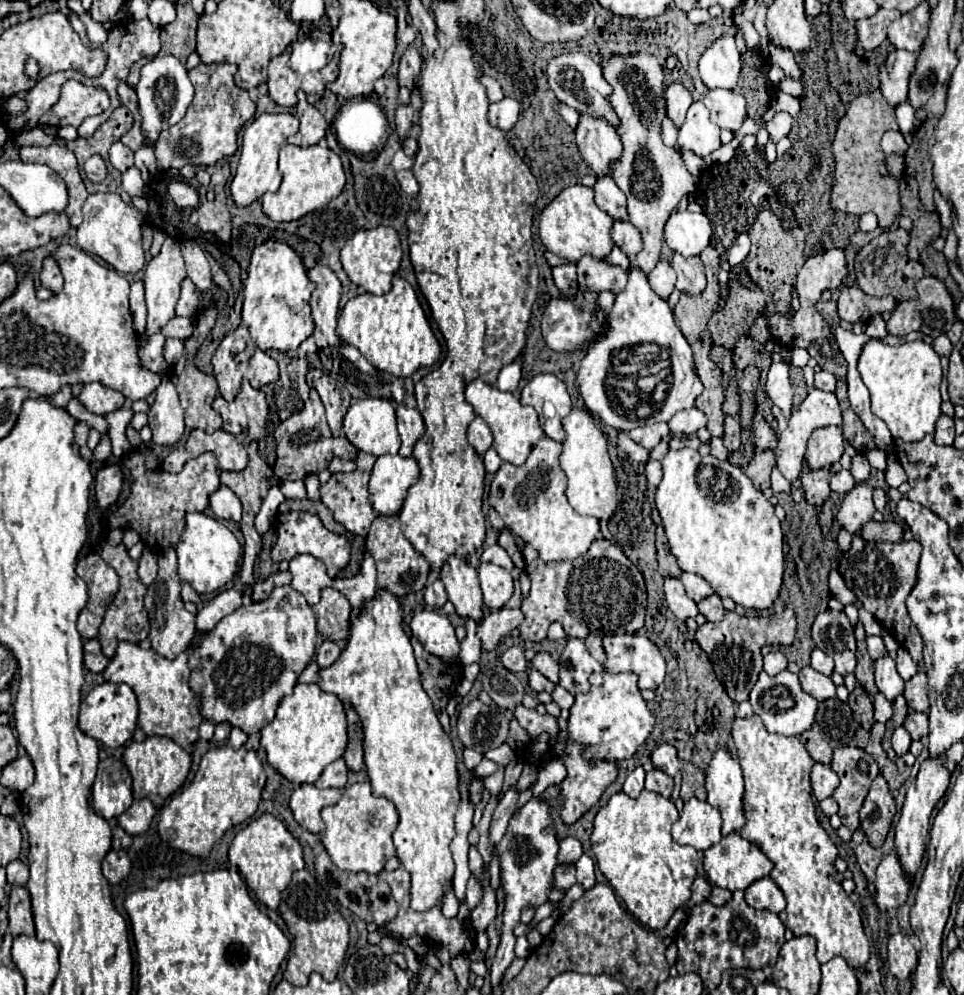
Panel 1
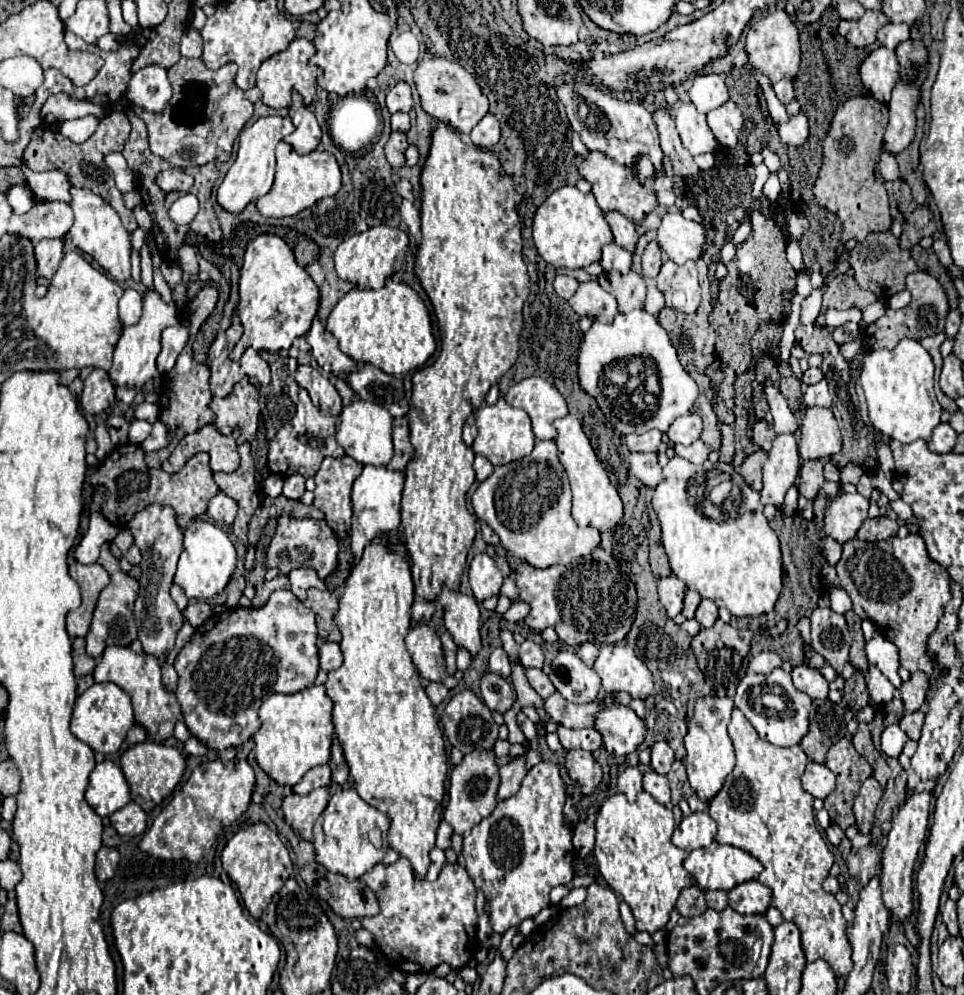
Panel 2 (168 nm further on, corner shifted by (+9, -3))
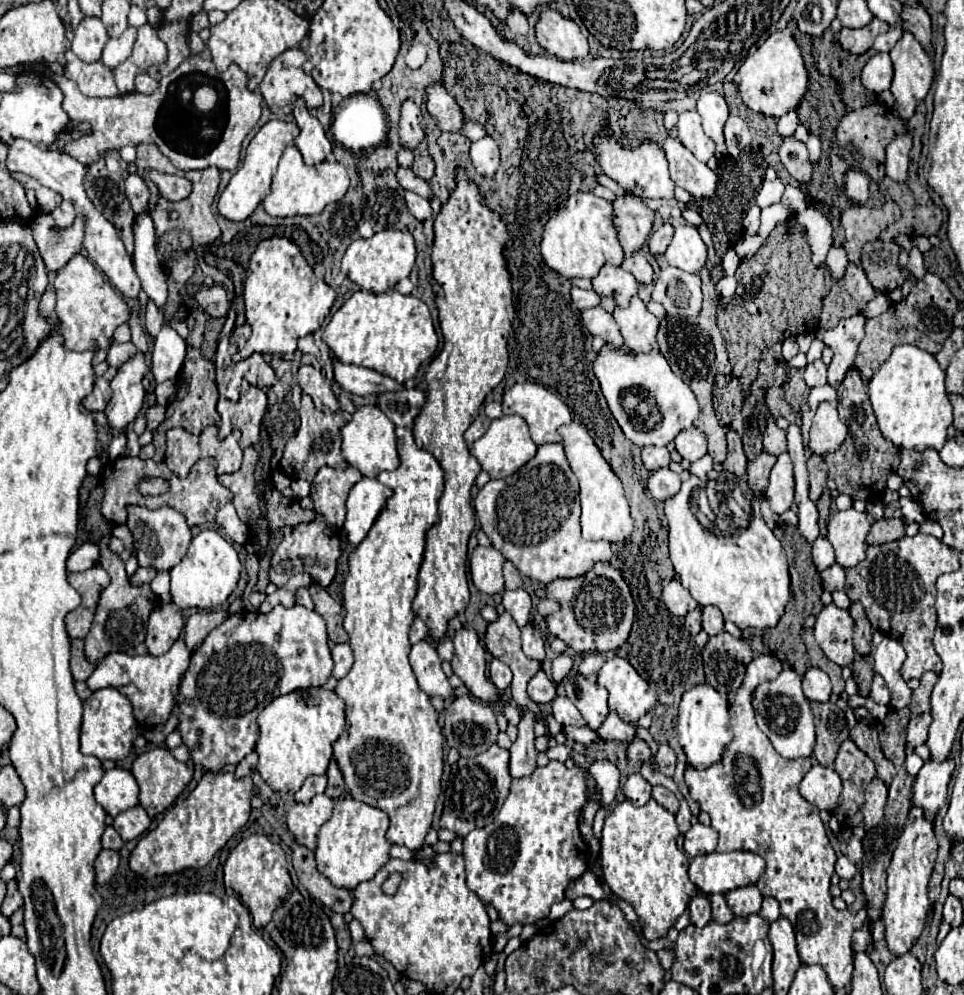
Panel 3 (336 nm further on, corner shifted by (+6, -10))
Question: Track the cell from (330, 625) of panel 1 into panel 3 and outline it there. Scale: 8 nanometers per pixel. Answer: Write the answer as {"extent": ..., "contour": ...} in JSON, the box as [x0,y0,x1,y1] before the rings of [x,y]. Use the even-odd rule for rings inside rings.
{"extent":[309,583,349,643],"contour":[[[315,583],[309,587],[309,593],[311,593],[311,599],[315,603],[315,611],[327,623],[329,639],[333,643],[347,643],[349,637],[347,637],[347,631],[343,629],[343,617],[345,617],[343,605],[339,605],[337,601],[333,601],[331,595],[323,587],[317,587]]]}

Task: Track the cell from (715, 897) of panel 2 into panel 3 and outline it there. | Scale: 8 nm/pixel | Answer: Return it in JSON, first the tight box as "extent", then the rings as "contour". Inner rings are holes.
{"extent":[711,895,733,923],"contour":[[[711,895],[711,903],[713,903],[713,921],[715,923],[729,923],[733,919],[733,911],[725,903],[723,895]]]}

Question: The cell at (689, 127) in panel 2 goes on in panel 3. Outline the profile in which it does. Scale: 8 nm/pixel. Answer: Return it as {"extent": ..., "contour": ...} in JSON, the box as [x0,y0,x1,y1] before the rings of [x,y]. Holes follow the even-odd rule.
{"extent":[677,111,715,161],"contour":[[[685,111],[677,121],[677,139],[699,159],[709,161],[715,155],[715,143],[703,133],[697,111]]]}

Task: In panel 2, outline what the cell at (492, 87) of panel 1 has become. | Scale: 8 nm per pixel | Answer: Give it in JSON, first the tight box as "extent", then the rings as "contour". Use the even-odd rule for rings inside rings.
{"extent":[414,50,488,134],"contour":[[[426,50],[422,62],[414,72],[414,82],[422,100],[422,108],[432,116],[450,122],[458,132],[470,134],[470,130],[482,120],[488,112],[488,98],[474,80],[470,72],[466,72],[460,64],[438,56],[434,50]]]}

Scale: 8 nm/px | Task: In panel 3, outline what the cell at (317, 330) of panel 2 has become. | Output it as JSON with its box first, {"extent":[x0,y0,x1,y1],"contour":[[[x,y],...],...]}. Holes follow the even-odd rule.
{"extent":[333,359,405,395],"contour":[[[335,359],[333,365],[335,381],[349,393],[353,395],[381,395],[389,391],[401,391],[405,385],[397,383],[395,379],[389,379],[373,369],[367,367],[357,367],[357,365],[345,365]]]}

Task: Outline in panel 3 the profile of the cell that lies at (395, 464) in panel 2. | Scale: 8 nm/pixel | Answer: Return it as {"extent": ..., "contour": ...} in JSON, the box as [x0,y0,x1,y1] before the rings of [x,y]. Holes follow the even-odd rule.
{"extent":[333,427,443,851],"contour":[[[397,427],[395,429],[397,438],[397,451],[399,451],[399,459],[401,459],[401,465],[391,471],[389,475],[379,475],[377,479],[387,485],[393,495],[387,499],[387,505],[385,509],[381,511],[381,515],[375,519],[373,527],[369,529],[367,537],[351,551],[349,555],[349,573],[345,577],[345,583],[343,583],[343,607],[347,611],[345,615],[345,631],[349,633],[349,643],[353,647],[353,653],[355,653],[355,663],[351,667],[351,671],[347,673],[347,677],[343,677],[335,689],[335,693],[347,703],[347,709],[345,709],[345,715],[347,715],[347,727],[343,729],[341,737],[337,739],[337,743],[333,745],[333,757],[343,773],[343,779],[345,779],[345,785],[349,789],[349,793],[353,795],[353,799],[357,801],[363,801],[367,805],[373,805],[373,807],[379,807],[381,811],[385,811],[389,815],[389,829],[387,829],[387,839],[389,843],[397,843],[397,845],[405,845],[407,849],[411,851],[417,851],[423,847],[425,843],[425,835],[431,827],[431,821],[433,821],[433,811],[435,811],[435,803],[437,803],[437,797],[441,793],[441,773],[443,773],[443,735],[441,735],[441,727],[437,723],[437,711],[433,709],[429,697],[419,689],[417,685],[417,679],[413,675],[411,665],[409,665],[409,649],[411,649],[411,643],[409,641],[409,629],[411,623],[415,619],[415,613],[411,609],[411,601],[415,599],[415,593],[417,593],[417,573],[419,573],[419,567],[421,567],[421,561],[423,561],[423,551],[425,551],[425,533],[437,523],[439,515],[437,515],[437,501],[443,493],[443,469],[439,465],[439,461],[425,449],[419,449],[415,445],[415,439],[413,439],[413,431],[409,427]]]}

